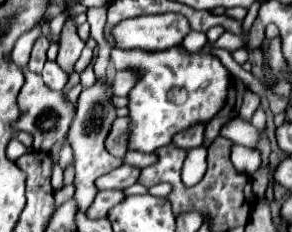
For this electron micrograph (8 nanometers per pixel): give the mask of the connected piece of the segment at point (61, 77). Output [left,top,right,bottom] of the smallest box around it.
[42,62,68,90]

